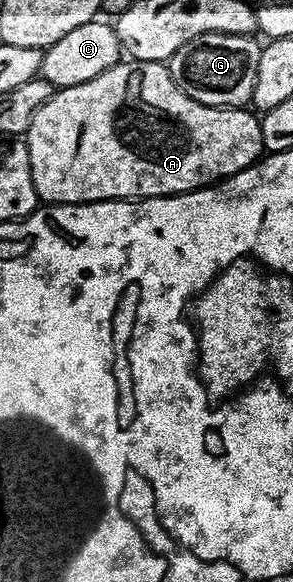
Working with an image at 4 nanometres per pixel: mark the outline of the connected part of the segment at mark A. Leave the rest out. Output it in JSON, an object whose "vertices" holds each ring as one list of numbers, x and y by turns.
{"vertices":[[120,60,118,65,109,67,109,71,101,71,97,79,89,79,89,83,77,83,77,87,55,89,45,104,33,115,33,123,27,128,25,140,29,159,33,187,37,191,40,202,53,205,87,205,90,201,118,201,120,199,142,199,145,197,172,197,178,193,192,193,194,189,205,189,208,185,219,182,247,169,264,156,263,136,261,135,260,118,247,107,213,107,205,103,197,103,197,99,189,99,181,87,171,78,170,68,162,61]]}

